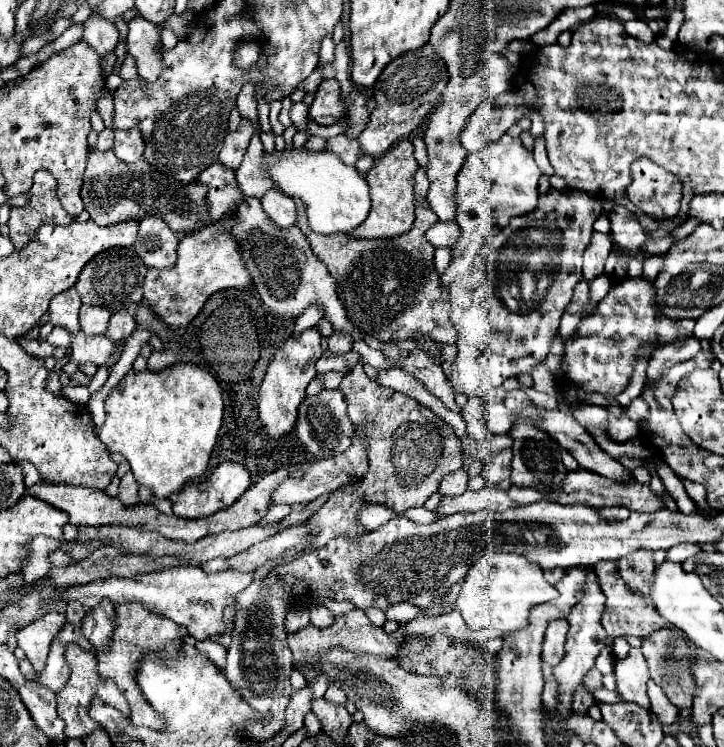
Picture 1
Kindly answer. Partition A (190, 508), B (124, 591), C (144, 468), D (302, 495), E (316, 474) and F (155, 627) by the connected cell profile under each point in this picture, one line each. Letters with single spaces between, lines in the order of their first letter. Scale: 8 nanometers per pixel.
A
B
C
D E
F

